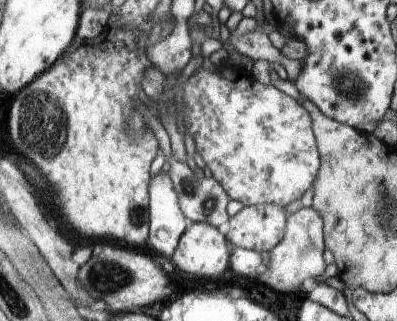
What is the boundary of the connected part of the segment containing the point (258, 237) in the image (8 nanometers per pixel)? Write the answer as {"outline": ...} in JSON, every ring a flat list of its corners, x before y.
{"outline":[[274,204,244,207,231,217,228,240,237,248,271,252,286,237,291,215,284,208]]}

